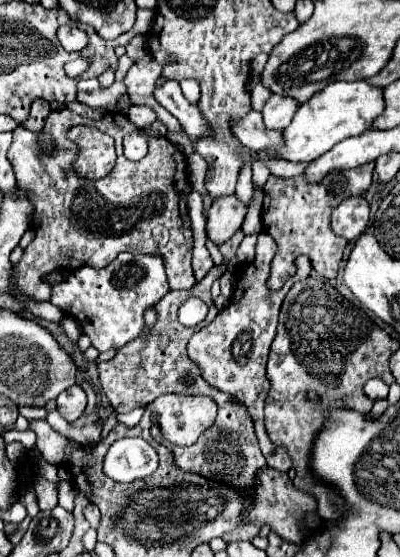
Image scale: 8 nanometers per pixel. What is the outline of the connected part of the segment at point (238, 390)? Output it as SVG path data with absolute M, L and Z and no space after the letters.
M257 243L257 255L255 261L249 265L239 265L237 267L237 285L235 293L231 299L231 307L225 309L225 313L219 313L213 323L207 327L199 329L189 345L187 353L189 357L201 367L203 379L237 397L239 401L245 401L253 421L255 421L255 433L259 437L259 447L267 459L267 465L277 469L277 471L289 471L291 469L291 457L285 455L287 451L281 451L275 443L269 441L265 425L263 425L263 405L269 393L269 379L265 375L267 367L267 355L271 349L271 343L275 339L275 327L277 327L277 317L279 309L283 303L283 297L291 289L291 285L283 285L281 291L271 291L267 287L267 277L269 277L269 265L273 259L277 246L273 243Z

